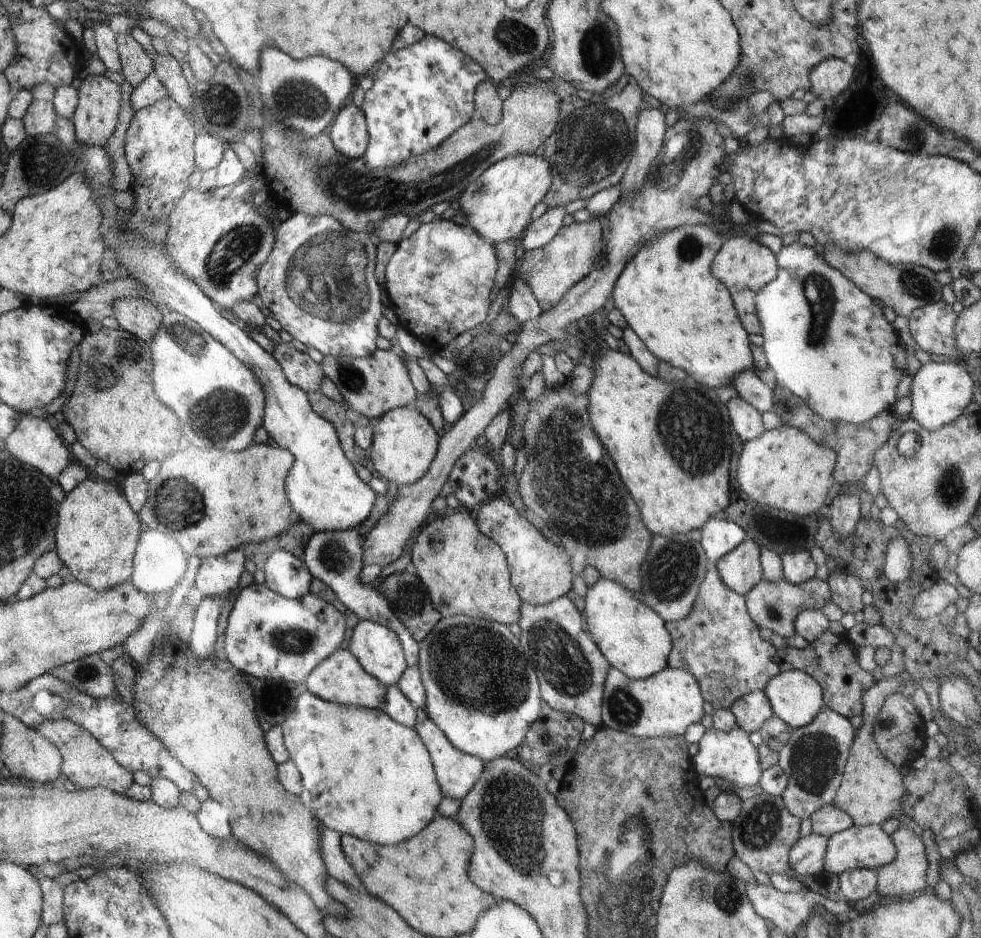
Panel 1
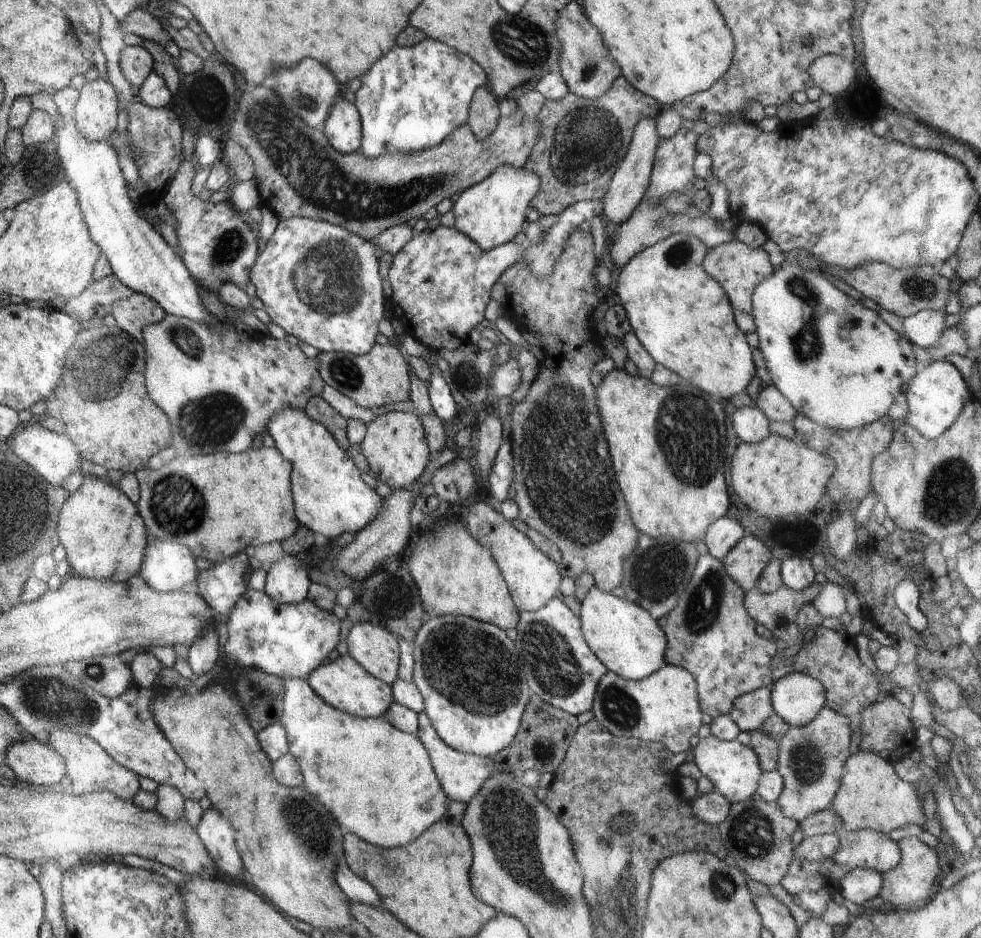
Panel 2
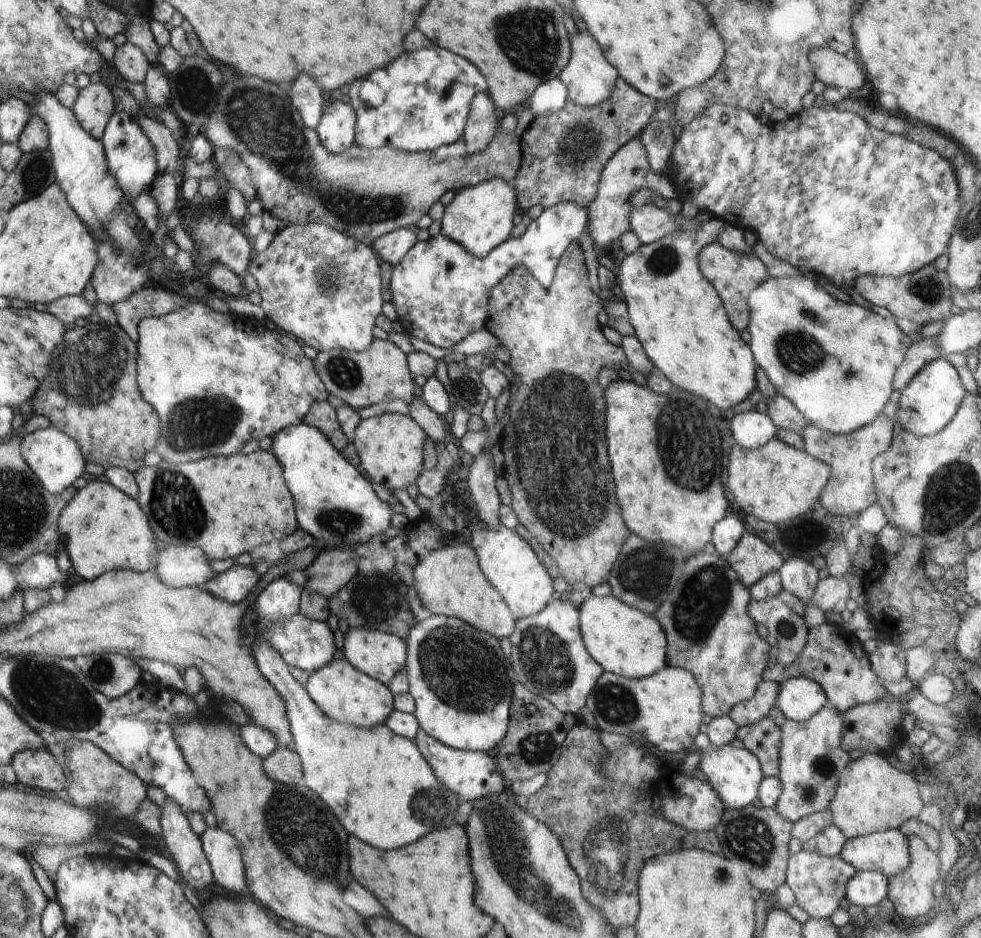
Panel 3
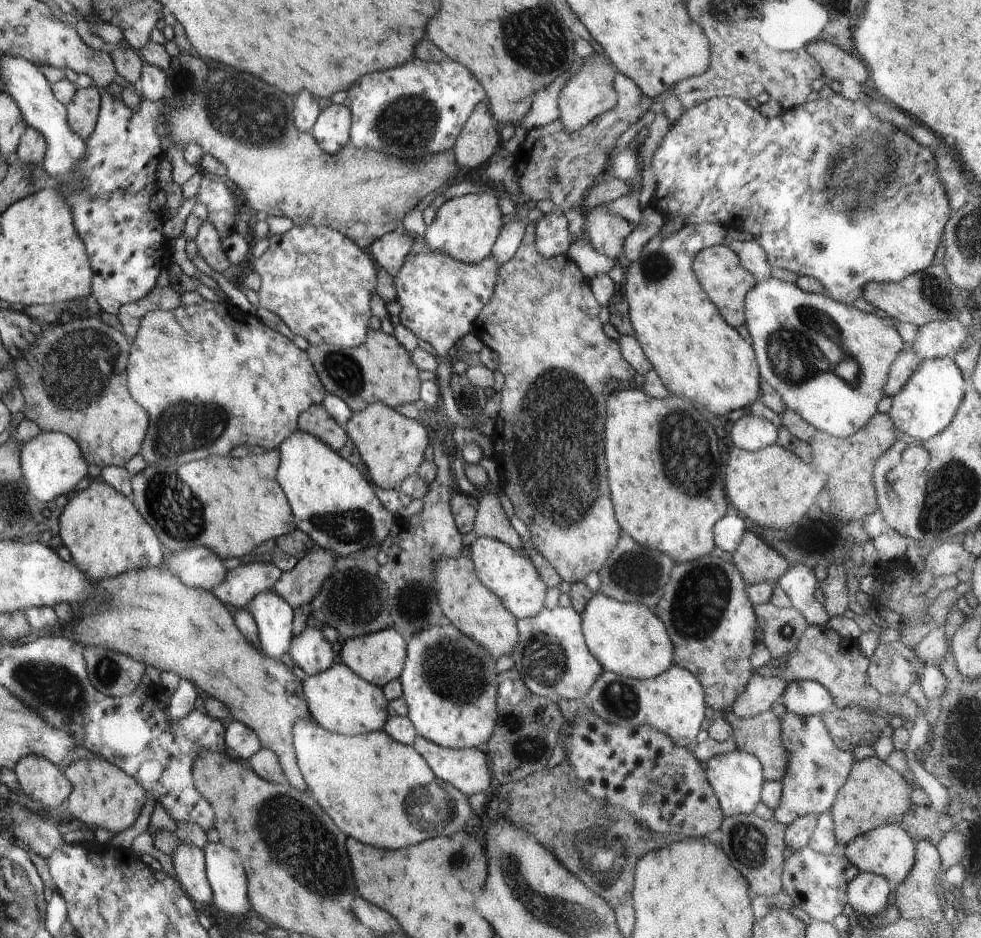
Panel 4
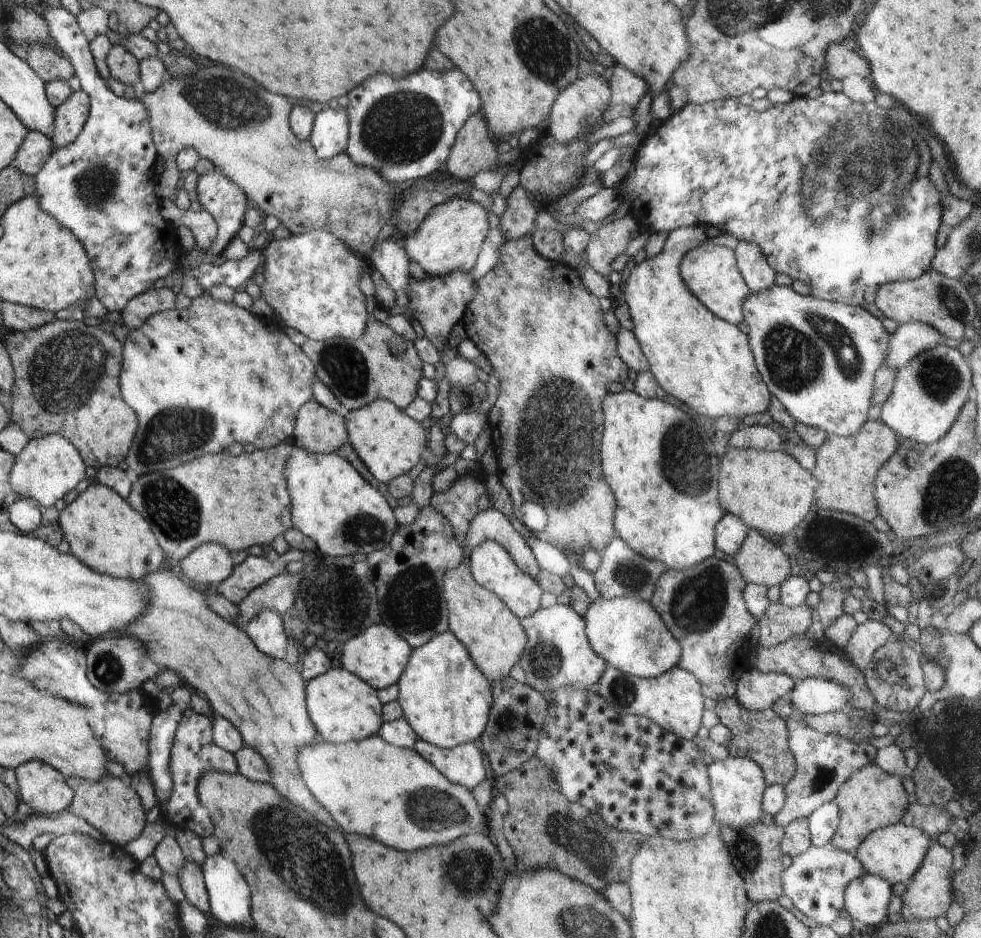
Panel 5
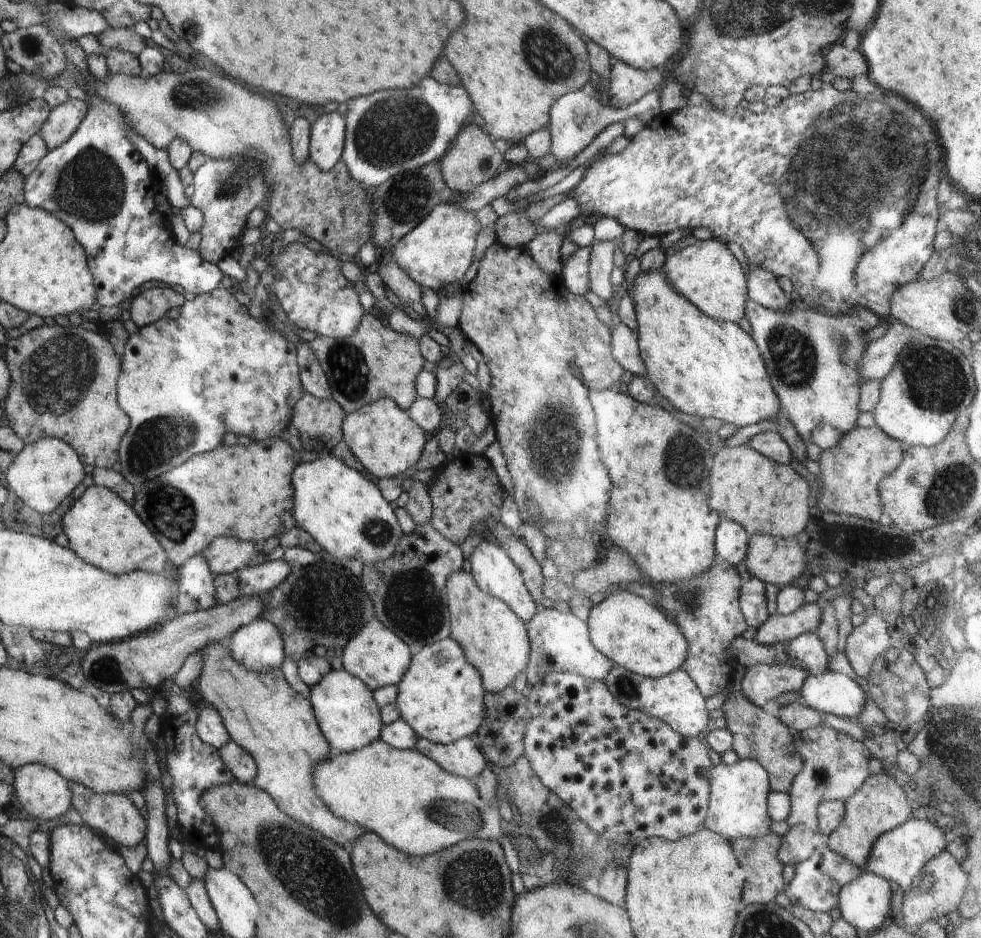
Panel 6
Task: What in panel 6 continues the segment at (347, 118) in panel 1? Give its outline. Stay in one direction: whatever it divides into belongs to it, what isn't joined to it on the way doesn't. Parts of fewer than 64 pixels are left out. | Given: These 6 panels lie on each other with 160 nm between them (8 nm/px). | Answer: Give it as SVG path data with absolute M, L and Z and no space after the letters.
M338 112L322 114L312 123L309 157L324 172L330 171L343 156L346 122Z

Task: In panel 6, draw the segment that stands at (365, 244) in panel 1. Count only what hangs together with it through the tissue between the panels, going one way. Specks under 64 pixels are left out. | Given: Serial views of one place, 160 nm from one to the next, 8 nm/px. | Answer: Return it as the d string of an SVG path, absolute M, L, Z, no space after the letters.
M310 239L306 243L286 245L277 256L273 265L279 277L270 290L278 297L290 324L333 339L346 339L355 334L363 320L364 310L352 284L340 271L341 261L342 258L326 250L312 249Z

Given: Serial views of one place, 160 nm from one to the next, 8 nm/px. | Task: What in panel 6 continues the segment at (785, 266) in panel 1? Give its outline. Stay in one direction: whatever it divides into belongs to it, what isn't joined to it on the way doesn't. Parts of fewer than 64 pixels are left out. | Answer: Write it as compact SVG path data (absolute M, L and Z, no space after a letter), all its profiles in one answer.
M748 299L745 304L745 313L745 318L751 326L752 340L756 342L762 354L772 390L779 398L781 410L792 421L796 432L805 442L810 442L811 432L822 423L828 423L843 434L854 430L858 426L856 419L861 413L860 391L864 382L859 371L859 364L868 344L864 335L869 329L877 326L881 318L874 311L864 310L864 308L846 310L843 316L828 316L822 311L816 312L808 308L806 303L800 300L791 301L785 311L775 311Z

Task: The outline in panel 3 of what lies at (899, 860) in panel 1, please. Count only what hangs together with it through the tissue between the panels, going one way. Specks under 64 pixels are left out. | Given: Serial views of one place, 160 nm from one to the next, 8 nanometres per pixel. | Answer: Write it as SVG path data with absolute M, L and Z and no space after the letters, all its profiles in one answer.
M917 836L907 837L909 842L910 864L900 874L889 877L887 897L893 902L895 912L903 918L903 921L911 922L920 916L931 917L932 908L937 903L932 888L940 877L940 868L937 853L928 848L928 845Z

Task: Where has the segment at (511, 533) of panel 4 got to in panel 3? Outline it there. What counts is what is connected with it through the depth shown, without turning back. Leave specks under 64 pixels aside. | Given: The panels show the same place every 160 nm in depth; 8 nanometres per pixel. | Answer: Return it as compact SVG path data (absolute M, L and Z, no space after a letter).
M490 446L474 457L467 483L468 491L471 492L471 498L475 503L477 521L496 530L502 524L499 522L501 502L496 490L497 474L493 464Z

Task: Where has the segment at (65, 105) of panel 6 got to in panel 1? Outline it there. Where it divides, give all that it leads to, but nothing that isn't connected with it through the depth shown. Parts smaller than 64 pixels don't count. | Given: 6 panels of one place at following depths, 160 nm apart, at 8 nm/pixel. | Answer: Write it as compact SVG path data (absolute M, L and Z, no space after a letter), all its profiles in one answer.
M88 75L82 80L79 92L79 99L77 107L71 120L75 124L75 136L77 140L86 147L102 147L106 148L108 138L112 136L116 124L118 124L118 112L120 112L120 90L118 90L118 83L114 84L112 80L105 75Z

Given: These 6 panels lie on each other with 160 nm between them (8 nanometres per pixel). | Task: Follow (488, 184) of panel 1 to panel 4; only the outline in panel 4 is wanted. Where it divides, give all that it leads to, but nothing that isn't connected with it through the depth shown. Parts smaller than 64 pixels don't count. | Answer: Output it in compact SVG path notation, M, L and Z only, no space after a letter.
M469 193L447 200L435 212L432 224L427 225L426 250L450 255L466 264L478 264L490 257L490 250L504 226L502 212L498 207L498 197L494 193Z

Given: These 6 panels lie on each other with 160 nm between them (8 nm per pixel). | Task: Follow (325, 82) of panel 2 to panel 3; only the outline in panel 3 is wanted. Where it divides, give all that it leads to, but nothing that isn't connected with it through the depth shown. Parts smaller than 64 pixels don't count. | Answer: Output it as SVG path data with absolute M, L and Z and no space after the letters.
M300 76L296 84L290 86L292 100L296 100L296 108L302 114L303 123L315 130L322 118L322 88L310 76Z

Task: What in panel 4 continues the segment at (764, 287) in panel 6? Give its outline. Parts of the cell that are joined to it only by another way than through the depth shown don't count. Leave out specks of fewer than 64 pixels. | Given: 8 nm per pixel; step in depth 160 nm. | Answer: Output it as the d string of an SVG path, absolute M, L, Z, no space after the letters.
M756 240L729 242L729 247L739 256L742 266L754 275L757 282L763 281L771 276L771 264L768 264L768 259L764 249Z

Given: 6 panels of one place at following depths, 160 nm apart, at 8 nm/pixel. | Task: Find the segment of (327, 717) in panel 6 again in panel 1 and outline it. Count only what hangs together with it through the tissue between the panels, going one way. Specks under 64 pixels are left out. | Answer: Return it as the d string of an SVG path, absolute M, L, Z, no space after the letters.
M348 648L336 651L324 659L303 682L307 691L322 700L369 709L381 709L386 705L387 685L368 673L359 659Z

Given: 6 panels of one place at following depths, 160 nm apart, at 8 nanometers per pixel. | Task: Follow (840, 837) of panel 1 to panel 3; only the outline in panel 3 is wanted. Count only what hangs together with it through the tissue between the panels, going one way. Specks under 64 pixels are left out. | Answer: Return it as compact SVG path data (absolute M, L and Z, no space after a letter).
M899 829L847 839L839 856L856 871L878 871L887 878L910 864L909 842Z

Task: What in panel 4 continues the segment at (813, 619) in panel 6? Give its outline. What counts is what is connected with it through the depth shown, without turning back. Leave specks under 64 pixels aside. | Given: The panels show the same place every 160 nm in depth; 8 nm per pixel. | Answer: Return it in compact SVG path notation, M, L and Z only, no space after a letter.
M768 601L764 604L754 606L755 617L758 626L762 628L763 643L770 651L772 660L785 657L787 653L792 652L797 647L798 641L802 636L802 632L809 626L804 615L794 607L777 607Z

